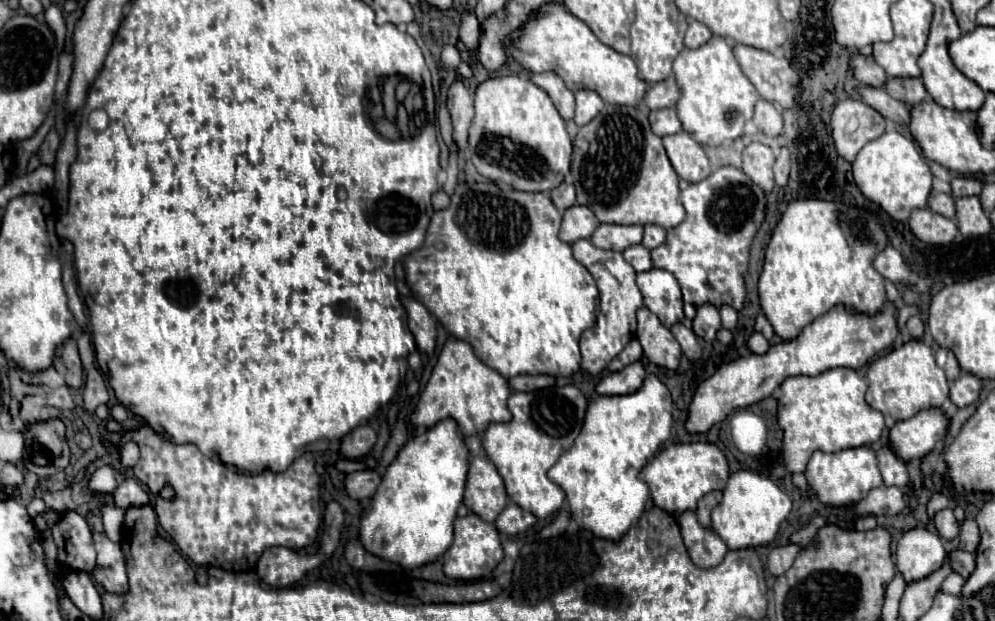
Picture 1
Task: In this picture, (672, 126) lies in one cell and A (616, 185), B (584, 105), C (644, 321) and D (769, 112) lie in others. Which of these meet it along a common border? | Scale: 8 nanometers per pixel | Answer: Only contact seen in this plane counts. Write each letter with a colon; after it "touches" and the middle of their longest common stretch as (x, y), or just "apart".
A: touches (650, 126)
B: apart
C: apart
D: apart

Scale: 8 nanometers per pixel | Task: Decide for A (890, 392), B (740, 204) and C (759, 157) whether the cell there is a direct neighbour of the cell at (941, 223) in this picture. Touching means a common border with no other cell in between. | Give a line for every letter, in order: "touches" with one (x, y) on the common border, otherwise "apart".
A: apart
B: apart
C: apart

